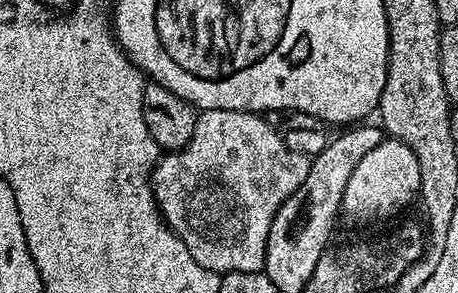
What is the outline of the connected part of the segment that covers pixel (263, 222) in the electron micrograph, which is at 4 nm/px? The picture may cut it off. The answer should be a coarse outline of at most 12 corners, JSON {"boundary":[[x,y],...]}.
{"boundary":[[205,110],[150,179],[221,276],[260,272],[309,161],[267,117]]}

